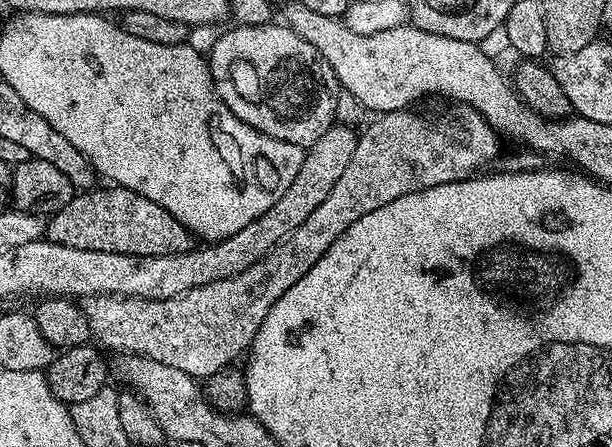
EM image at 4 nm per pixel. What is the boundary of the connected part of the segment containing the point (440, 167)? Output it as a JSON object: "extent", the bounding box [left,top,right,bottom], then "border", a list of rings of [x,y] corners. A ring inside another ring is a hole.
{"extent":[85,104,500,379],"border":[[[459,104],[454,108],[458,109],[435,121],[406,109],[375,116],[374,122],[358,133],[356,151],[352,151],[352,159],[328,199],[324,199],[296,231],[277,241],[272,251],[252,263],[248,271],[159,301],[109,295],[85,298],[91,338],[99,346],[107,345],[125,354],[145,354],[160,363],[178,367],[195,379],[211,377],[225,365],[234,365],[237,357],[241,358],[249,350],[256,331],[260,331],[260,323],[264,323],[264,315],[272,311],[272,303],[276,303],[296,279],[303,277],[312,263],[316,263],[356,219],[364,219],[368,211],[376,211],[384,207],[384,203],[400,199],[400,195],[464,181],[485,170],[485,165],[499,156],[494,146],[500,140],[496,130],[470,106]]]}

